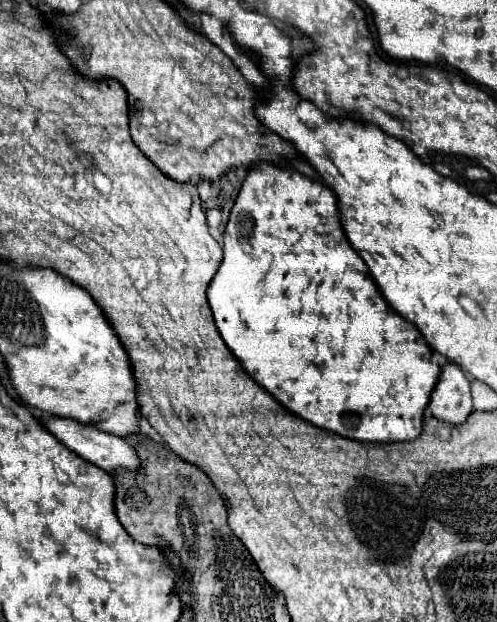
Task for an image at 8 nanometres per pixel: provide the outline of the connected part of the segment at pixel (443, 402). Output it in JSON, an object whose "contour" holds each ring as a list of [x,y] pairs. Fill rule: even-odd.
{"contour":[[[447,364],[441,368],[439,382],[431,394],[429,410],[435,418],[449,424],[463,424],[473,412],[471,384],[457,364]]]}

